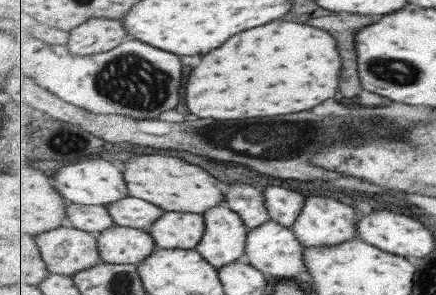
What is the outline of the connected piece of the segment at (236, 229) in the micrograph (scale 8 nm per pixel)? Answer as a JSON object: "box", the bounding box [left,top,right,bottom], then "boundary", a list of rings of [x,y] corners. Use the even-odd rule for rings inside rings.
{"box":[195,204,250,269],"boundary":[[[226,204],[214,206],[203,215],[205,236],[195,250],[216,269],[246,260],[246,240],[250,229],[242,217]]]}

